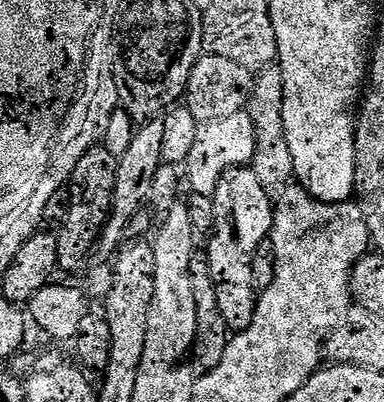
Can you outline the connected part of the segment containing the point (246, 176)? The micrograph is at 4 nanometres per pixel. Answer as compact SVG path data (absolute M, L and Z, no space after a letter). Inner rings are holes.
M253 168L229 169L220 175L220 183L214 192L214 232L209 234L210 274L216 287L216 303L220 303L220 315L232 331L246 329L252 323L258 306L259 290L254 288L252 259L262 241L267 240L274 228L275 202L269 197L267 186L256 179Z

